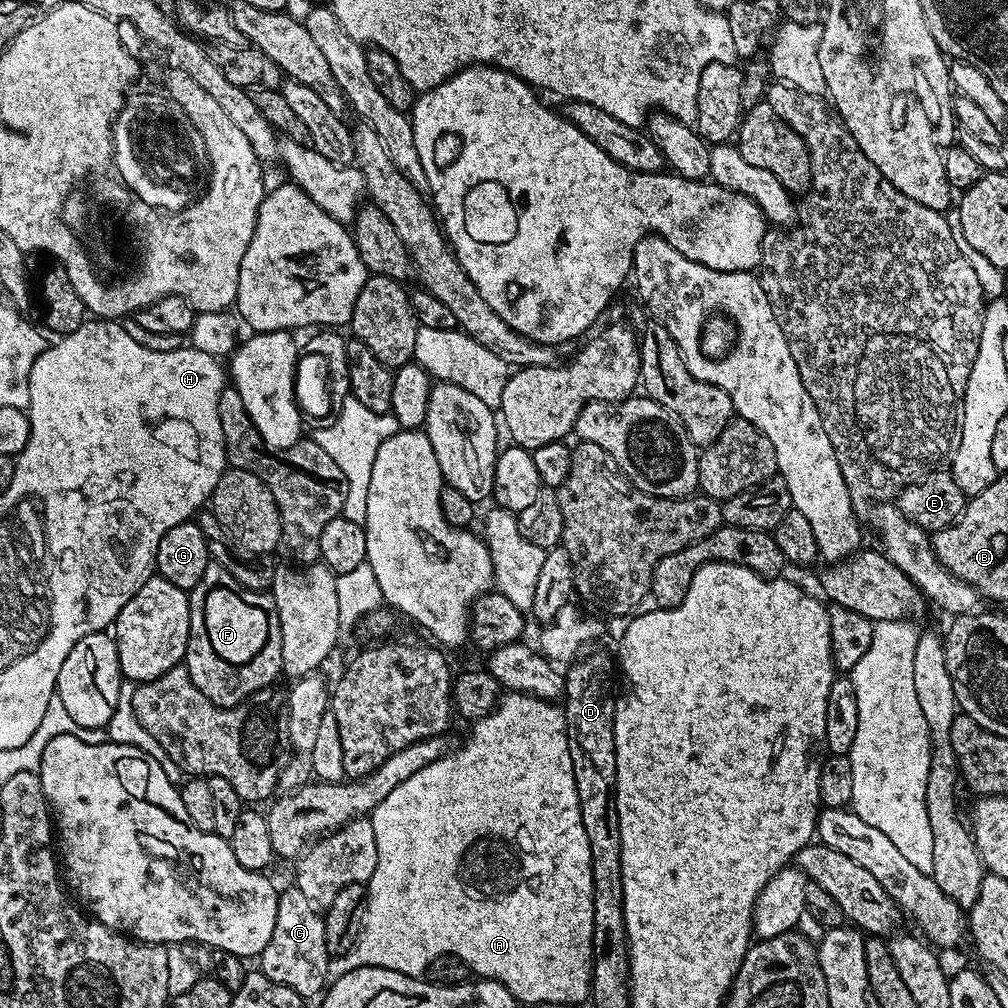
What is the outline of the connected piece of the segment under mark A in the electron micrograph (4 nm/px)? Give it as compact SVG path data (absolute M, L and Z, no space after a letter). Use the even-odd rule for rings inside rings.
M509 691L509 692L508 692L508 693L507 693L507 694L504 694L504 695L501 695L501 697L500 697L500 703L499 703L499 704L497 704L497 705L496 705L496 709L495 709L495 710L493 710L493 712L492 712L492 713L491 713L491 714L490 714L490 715L488 715L488 716L487 716L487 717L486 717L486 718L482 718L482 719L481 719L481 720L477 720L477 721L475 721L475 723L473 723L473 724L472 724L472 725L471 725L471 727L469 727L469 728L472 728L472 729L470 729L470 730L469 730L469 732L468 732L468 741L466 741L466 742L465 742L465 744L464 744L464 745L462 745L462 746L461 746L461 748L456 748L456 747L453 747L453 748L452 748L452 749L451 749L451 750L449 750L449 751L448 751L448 753L447 753L447 754L446 754L446 755L444 755L444 756L443 756L443 757L442 757L442 758L438 758L438 759L437 759L437 760L435 760L435 761L434 761L434 762L430 762L430 766L422 766L422 770L418 770L418 774L413 774L413 775L412 775L412 777L410 777L410 778L406 778L406 782L402 782L402 786L394 786L394 790L393 790L393 791L392 791L392 792L391 792L391 793L390 793L390 794L386 794L386 798L382 798L382 802L378 802L378 806L377 806L377 807L376 807L376 809L374 809L374 810L373 810L373 812L372 812L372 813L370 813L370 819L371 819L371 821L372 821L372 825L373 825L373 826L374 826L374 842L378 842L378 866L374 866L374 874L373 874L373 875L372 875L372 876L371 876L371 878L369 878L369 879L368 879L368 883L367 883L367 885L366 885L366 903L365 903L365 905L364 905L364 925L363 925L363 926L362 926L362 927L361 927L361 928L360 928L360 939L359 939L359 940L357 940L357 941L356 941L356 945L355 945L355 946L354 946L354 947L353 947L353 948L351 948L351 949L350 949L350 951L348 951L348 954L347 954L347 957L346 957L346 963L348 963L348 965L346 965L346 968L347 968L347 971L350 971L350 972L353 972L353 971L354 971L354 970L358 970L358 969L359 969L359 968L385 968L385 969L386 969L386 970L394 970L394 971L395 971L395 972L397 972L397 973L398 973L398 974L406 974L406 975L407 975L407 976L414 976L414 977L417 977L417 978L420 978L420 977L423 977L423 976L424 976L424 975L425 975L425 973L427 973L427 970L428 970L428 964L429 964L429 963L430 963L430 962L434 962L434 961L435 961L435 960L436 960L436 959L437 959L437 958L438 958L438 957L439 957L439 956L456 956L456 957L458 957L458 958L459 958L459 959L460 959L460 960L461 960L461 961L462 961L462 963L463 963L463 964L465 964L465 965L466 965L466 967L468 967L468 969L469 969L469 970L471 970L471 971L472 971L472 972L473 972L473 973L475 973L475 975L476 975L476 976L477 976L477 977L480 977L480 978L483 978L483 979L485 979L485 980L497 980L497 981L498 981L498 982L499 982L499 983L500 983L500 984L501 984L501 985L502 985L502 986L506 986L506 990L510 990L510 994L514 994L514 998L515 998L515 999L516 999L516 1000L518 1000L518 1001L520 1001L520 1003L521 1003L521 1005L524 1005L524 1006L528 1006L528 1004L536 1004L536 1006L542 1006L542 1005L544 1005L544 1004L545 1004L545 1003L546 1003L546 1002L562 1002L562 1003L563 1003L563 1004L564 1004L564 1005L565 1005L565 1006L572 1006L572 1004L580 1004L580 1003L582 1003L582 1002L583 1002L583 1000L584 1000L584 1003L585 1003L585 1001L587 1001L587 1000L588 1000L588 999L589 999L589 996L590 996L590 993L591 993L591 990L592 990L592 931L593 931L593 930L594 930L594 878L593 878L593 877L592 877L592 870L591 870L591 864L590 864L590 842L588 842L588 841L587 841L587 840L586 840L586 830L584 830L584 829L583 829L583 828L582 828L582 814L581 814L581 813L580 813L580 811L579 811L579 810L578 810L578 790L577 790L577 789L576 789L576 787L575 787L575 786L574 786L574 762L570 762L570 746L569 746L569 745L568 745L568 727L567 727L567 726L566 726L566 722L565 722L565 721L564 721L564 709L563 709L563 707L561 707L561 705L560 705L560 704L559 704L559 703L556 703L556 702L553 702L553 701L550 701L550 700L542 700L542 699L540 699L540 697L538 697L538 696L529 696L529 695L528 695L528 693L527 693L527 692L513 692L513 691Z

